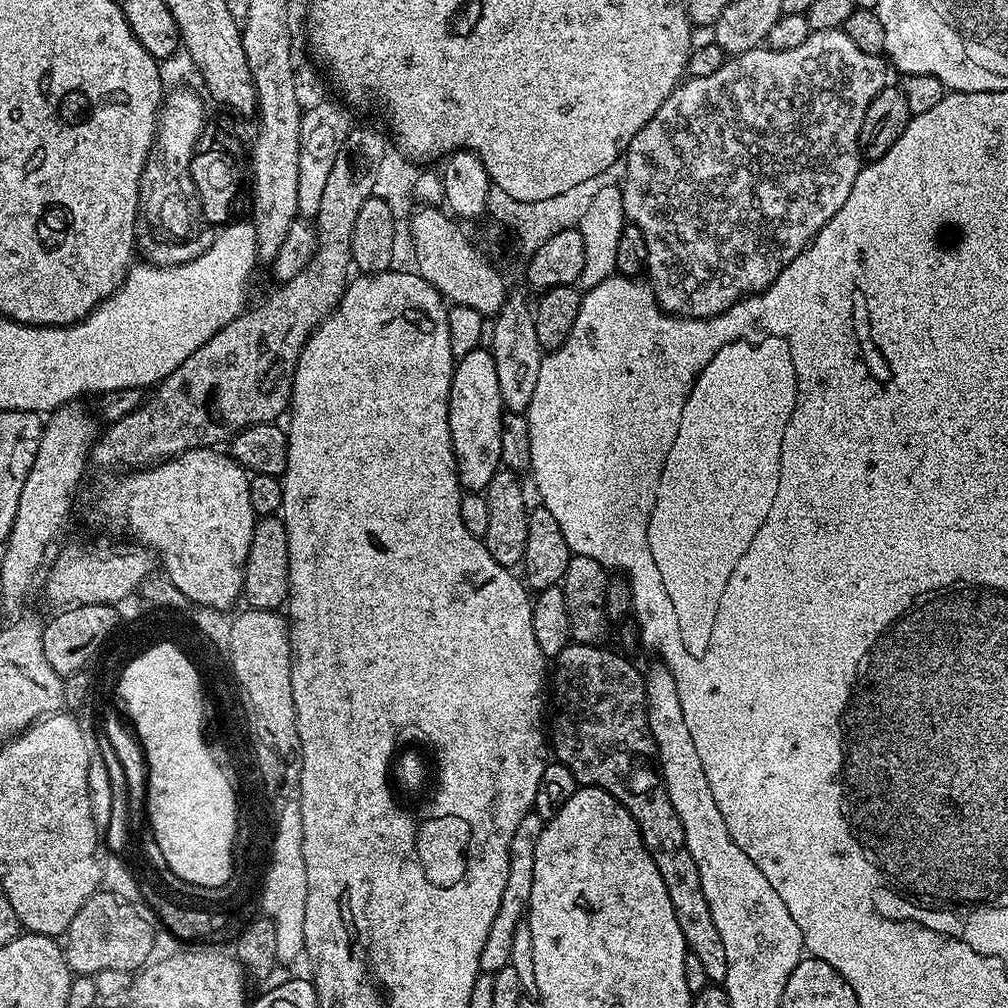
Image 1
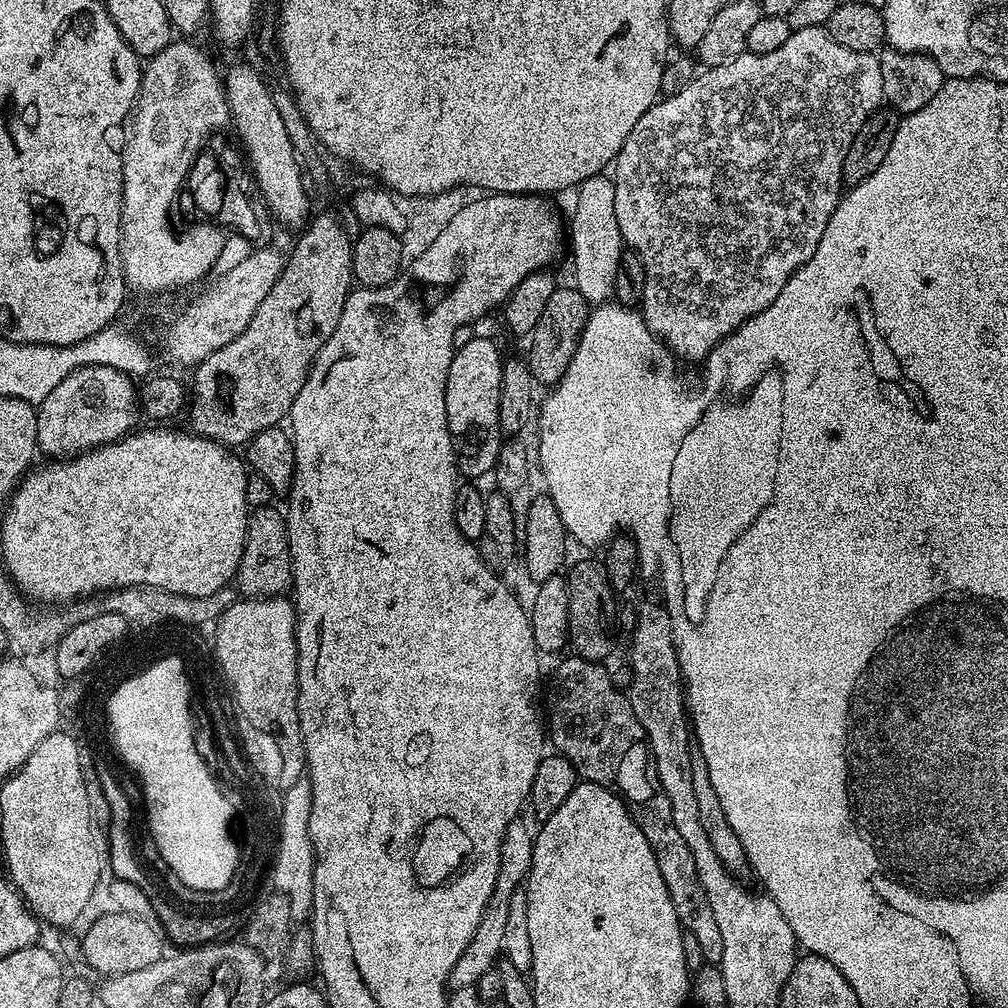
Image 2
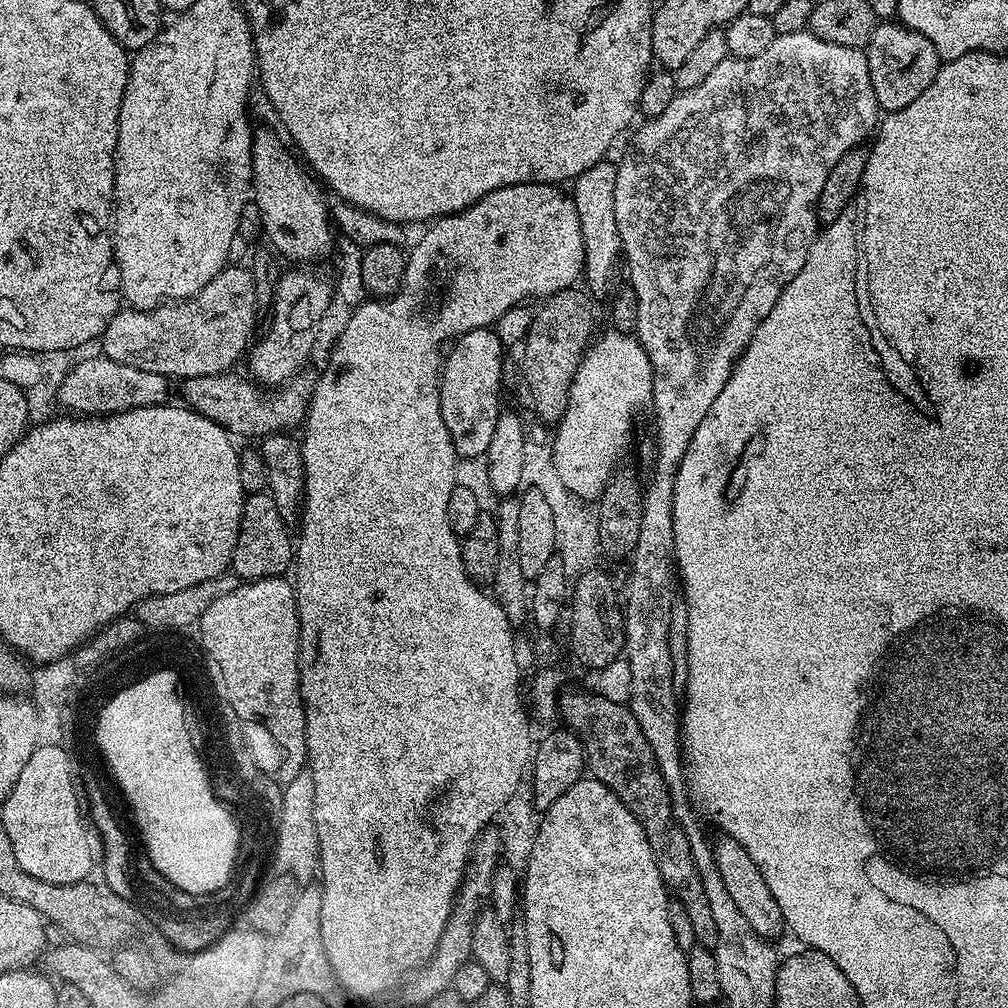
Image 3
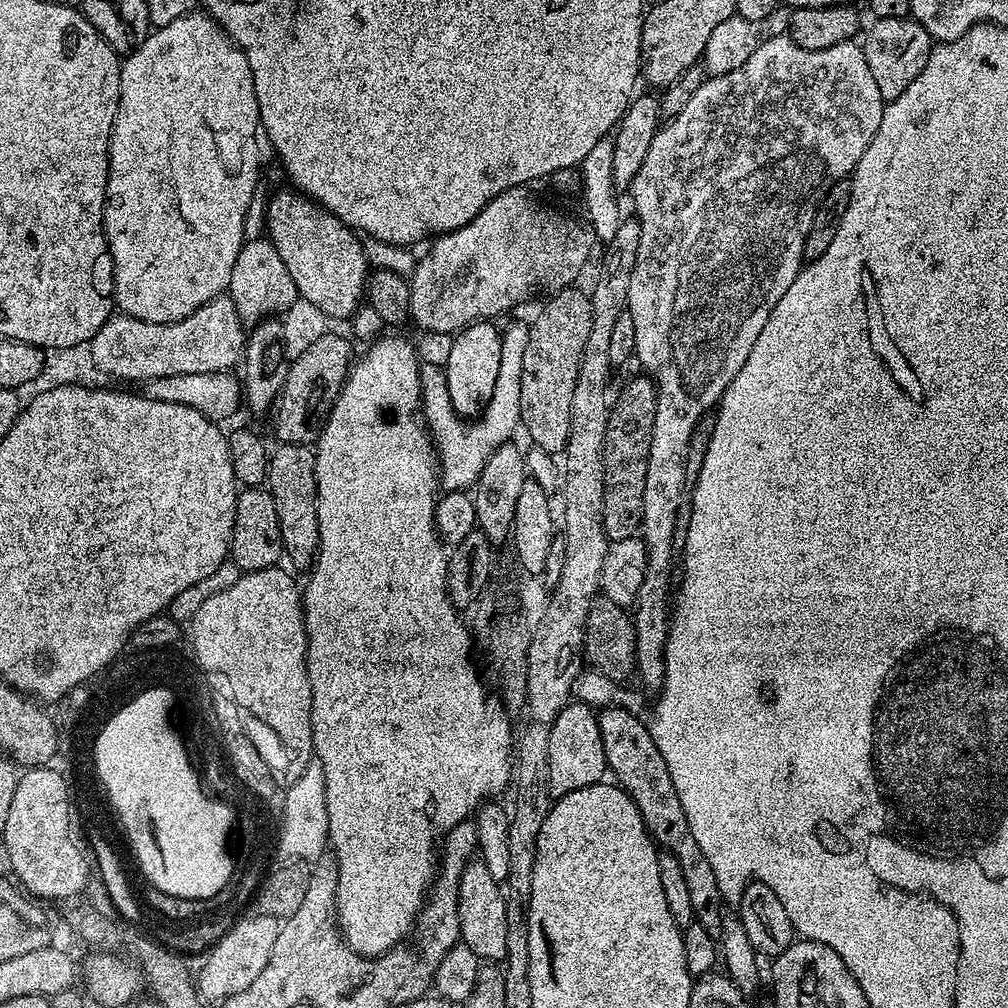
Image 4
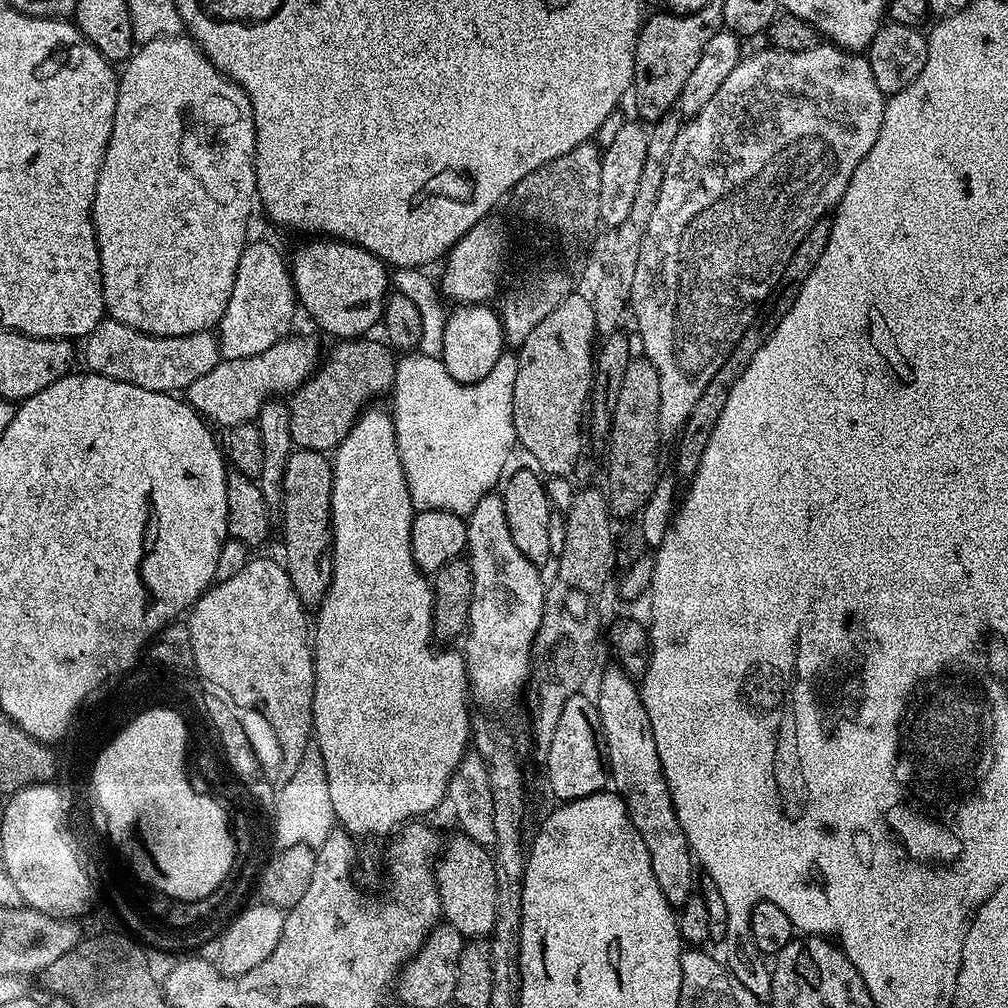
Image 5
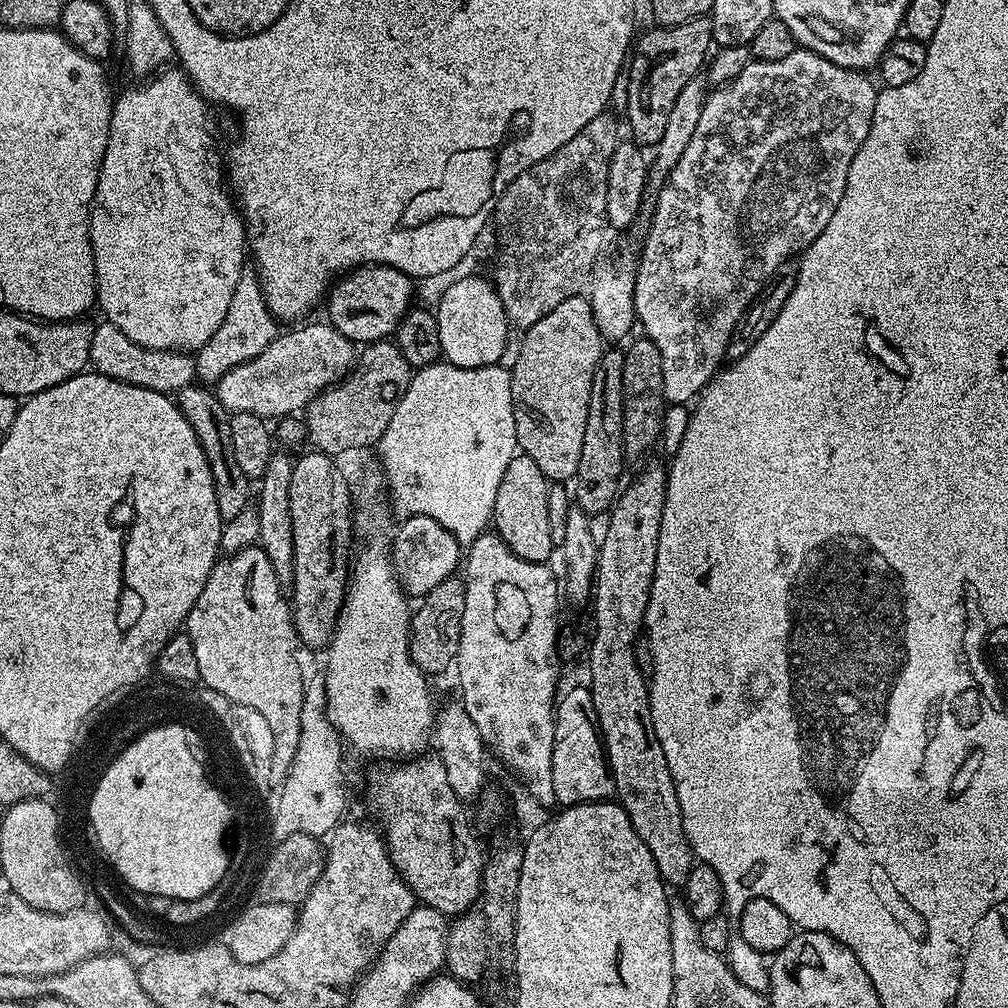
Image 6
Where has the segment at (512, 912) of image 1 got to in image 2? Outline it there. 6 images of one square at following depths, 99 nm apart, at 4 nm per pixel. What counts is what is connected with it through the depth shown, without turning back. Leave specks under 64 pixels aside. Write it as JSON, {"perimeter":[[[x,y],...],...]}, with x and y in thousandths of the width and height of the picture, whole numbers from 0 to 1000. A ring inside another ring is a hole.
{"perimeter":[[[509,815],[502,823],[500,834],[496,839],[496,866],[492,871],[492,878],[488,883],[488,890],[484,895],[484,901],[480,904],[480,910],[476,913],[472,926],[462,938],[458,950],[450,954],[450,962],[444,967],[445,981],[458,978],[471,978],[478,970],[478,966],[489,963],[497,951],[500,939],[498,938],[498,927],[502,920],[502,903],[506,901],[506,887],[510,887],[521,876],[524,864],[528,858],[529,822],[524,822],[517,815]]]}

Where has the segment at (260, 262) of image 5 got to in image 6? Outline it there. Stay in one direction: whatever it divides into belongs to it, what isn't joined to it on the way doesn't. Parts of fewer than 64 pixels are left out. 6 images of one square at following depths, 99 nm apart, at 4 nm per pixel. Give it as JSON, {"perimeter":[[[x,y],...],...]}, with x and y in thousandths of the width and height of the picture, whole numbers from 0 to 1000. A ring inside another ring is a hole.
{"perimeter":[[[244,266],[237,274],[236,283],[232,286],[220,322],[212,329],[208,338],[193,350],[195,376],[202,381],[213,381],[232,363],[255,354],[275,332],[276,319],[263,302],[257,274],[251,267]]]}

